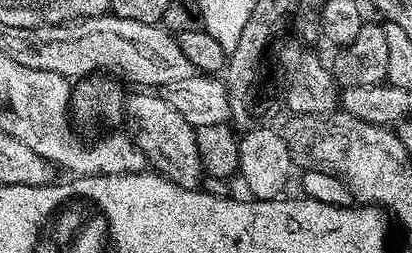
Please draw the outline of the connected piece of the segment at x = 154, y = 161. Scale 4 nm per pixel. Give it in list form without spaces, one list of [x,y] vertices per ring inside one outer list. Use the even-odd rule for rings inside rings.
[[[148,90],[137,91],[137,96],[129,95],[126,100],[126,117],[133,142],[147,158],[149,165],[159,175],[165,176],[183,188],[199,189],[202,184],[204,167],[198,158],[196,129],[185,118],[182,118],[174,106],[166,102],[160,94]]]

